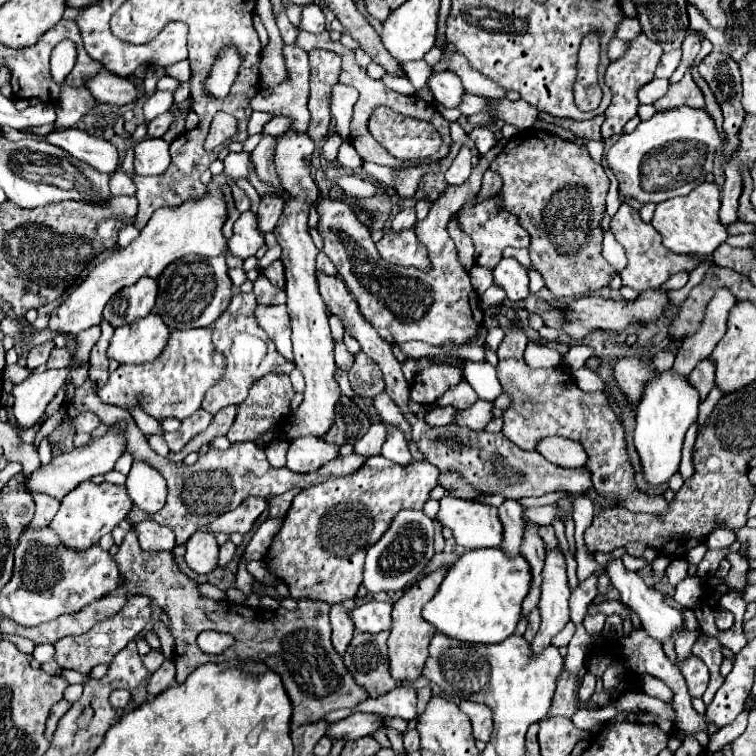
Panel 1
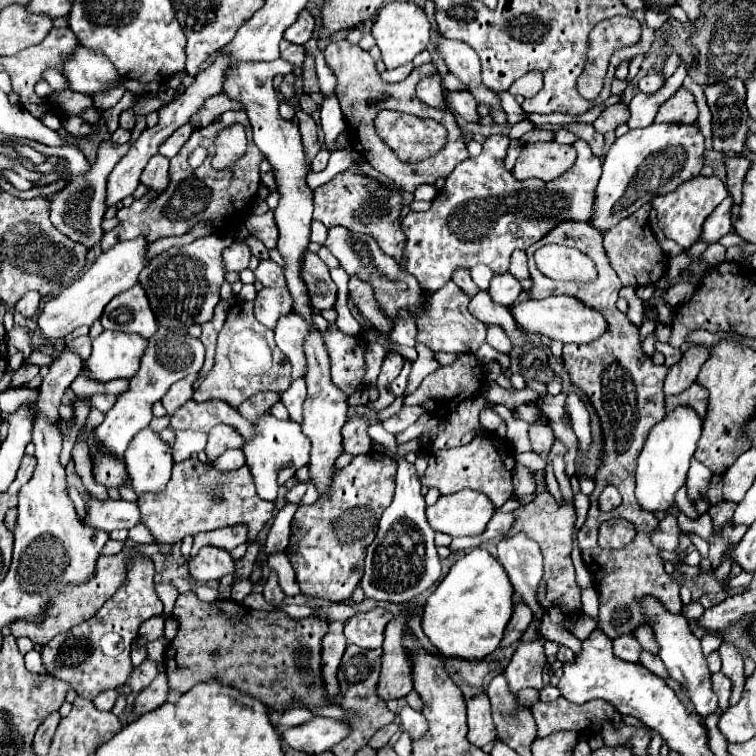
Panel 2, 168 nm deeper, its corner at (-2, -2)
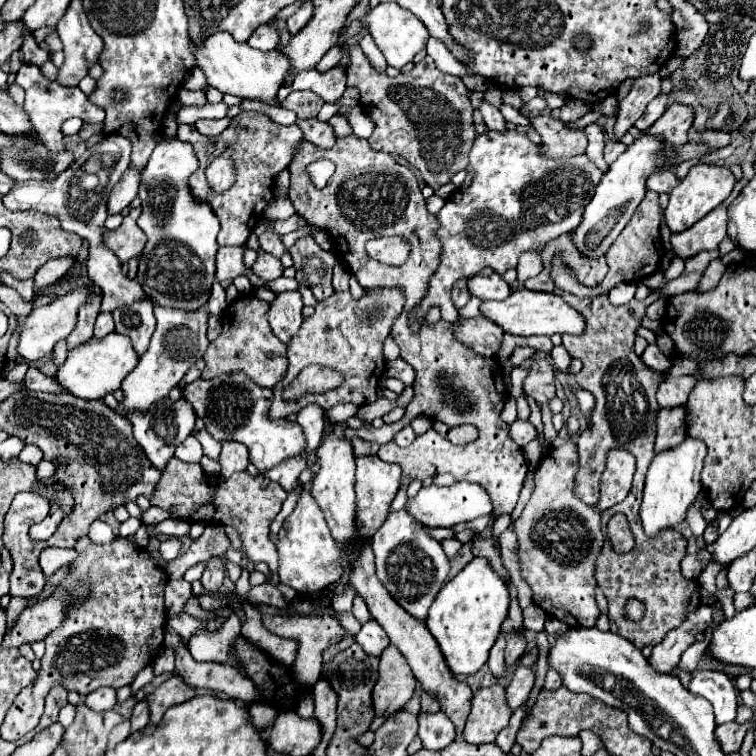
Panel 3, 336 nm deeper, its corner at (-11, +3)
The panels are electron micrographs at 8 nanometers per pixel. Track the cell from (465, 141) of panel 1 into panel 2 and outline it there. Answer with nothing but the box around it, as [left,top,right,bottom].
[416,74,444,108]

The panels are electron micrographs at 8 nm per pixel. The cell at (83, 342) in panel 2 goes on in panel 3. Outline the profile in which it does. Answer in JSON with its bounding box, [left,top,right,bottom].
[95,313,115,337]

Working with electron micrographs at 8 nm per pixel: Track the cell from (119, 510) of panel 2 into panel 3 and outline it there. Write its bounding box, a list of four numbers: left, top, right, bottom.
[141,507,171,525]

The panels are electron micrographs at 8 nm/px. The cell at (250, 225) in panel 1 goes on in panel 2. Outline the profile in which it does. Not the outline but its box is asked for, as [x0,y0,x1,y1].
[222,242,250,272]

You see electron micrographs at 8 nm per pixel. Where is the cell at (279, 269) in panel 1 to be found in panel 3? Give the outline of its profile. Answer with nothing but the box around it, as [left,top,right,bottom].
[251,249,283,281]

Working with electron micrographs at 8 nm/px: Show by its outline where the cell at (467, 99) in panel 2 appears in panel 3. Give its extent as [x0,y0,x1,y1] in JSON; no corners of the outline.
[479,101,507,131]

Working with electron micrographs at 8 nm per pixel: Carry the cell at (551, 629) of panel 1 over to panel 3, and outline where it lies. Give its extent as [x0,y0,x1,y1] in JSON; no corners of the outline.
[507,667,535,709]

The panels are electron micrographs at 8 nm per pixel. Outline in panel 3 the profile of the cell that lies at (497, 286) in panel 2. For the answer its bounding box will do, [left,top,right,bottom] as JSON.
[467,273,513,301]

